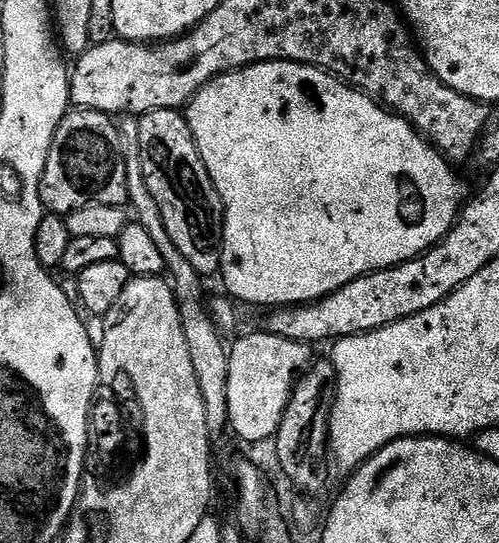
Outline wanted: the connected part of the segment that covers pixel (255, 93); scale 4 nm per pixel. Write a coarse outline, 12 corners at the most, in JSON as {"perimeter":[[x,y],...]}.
{"perimeter":[[325,69],[184,113],[235,302],[305,305],[448,236],[462,181]]}

